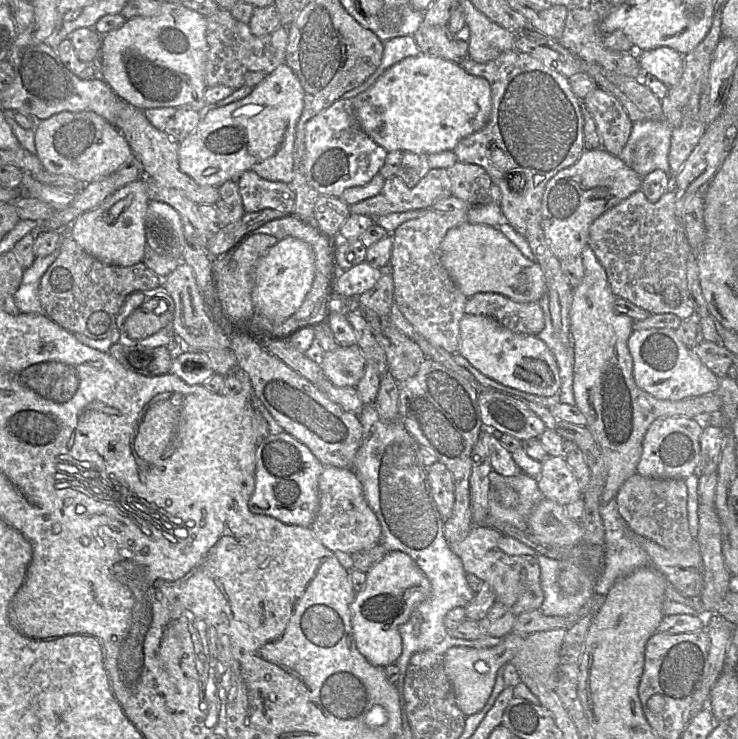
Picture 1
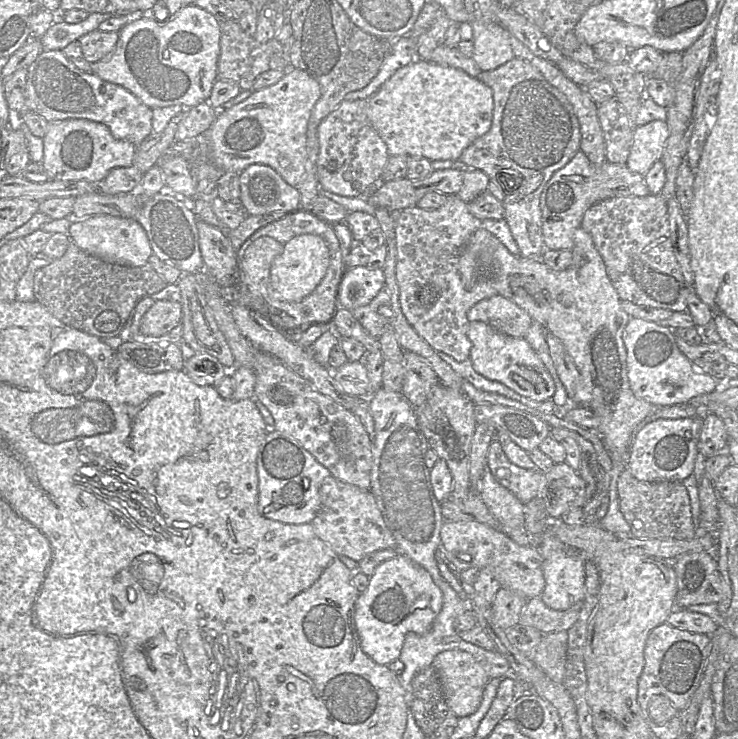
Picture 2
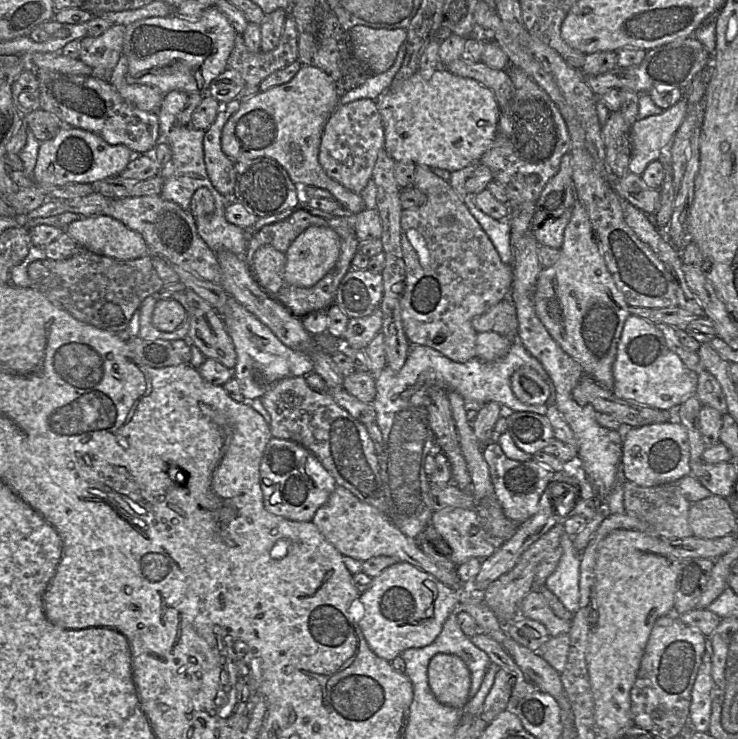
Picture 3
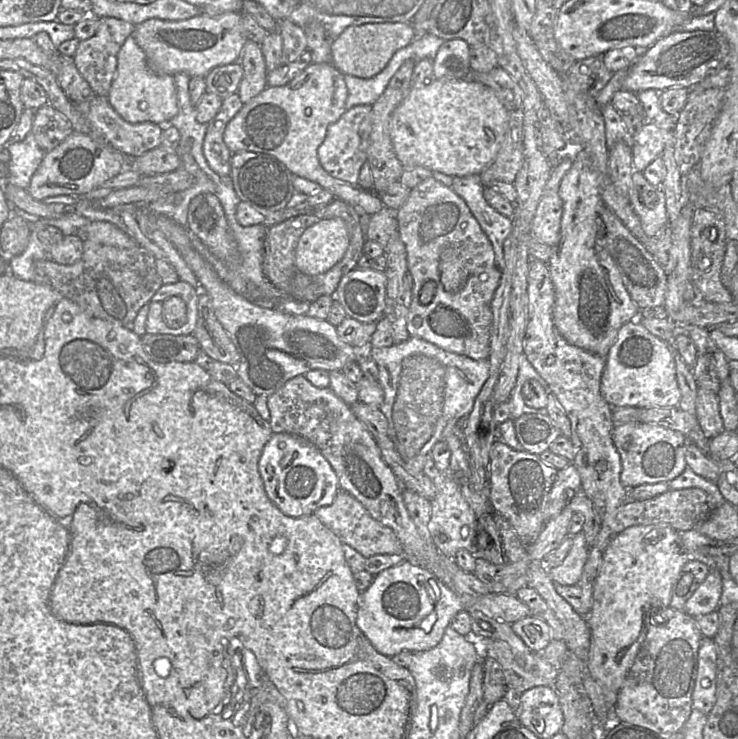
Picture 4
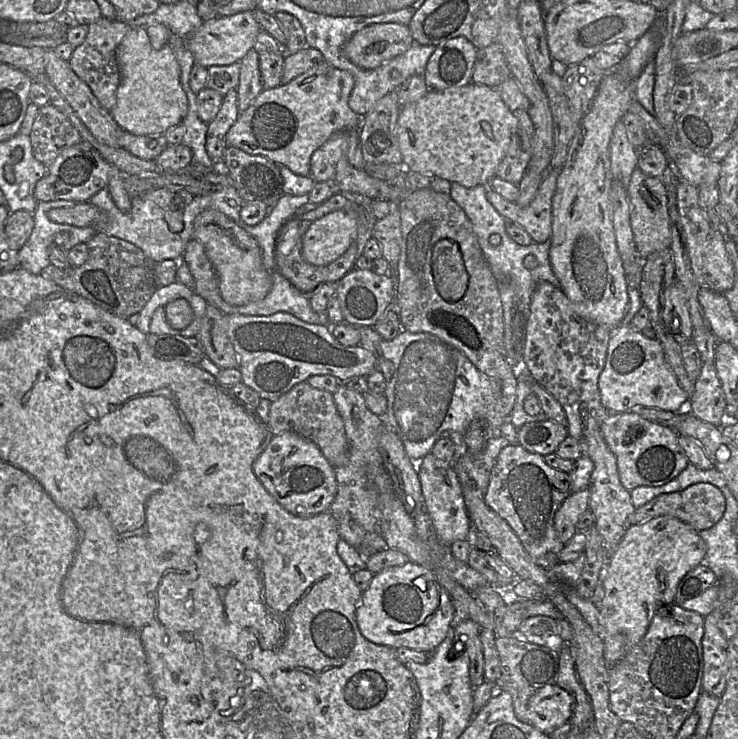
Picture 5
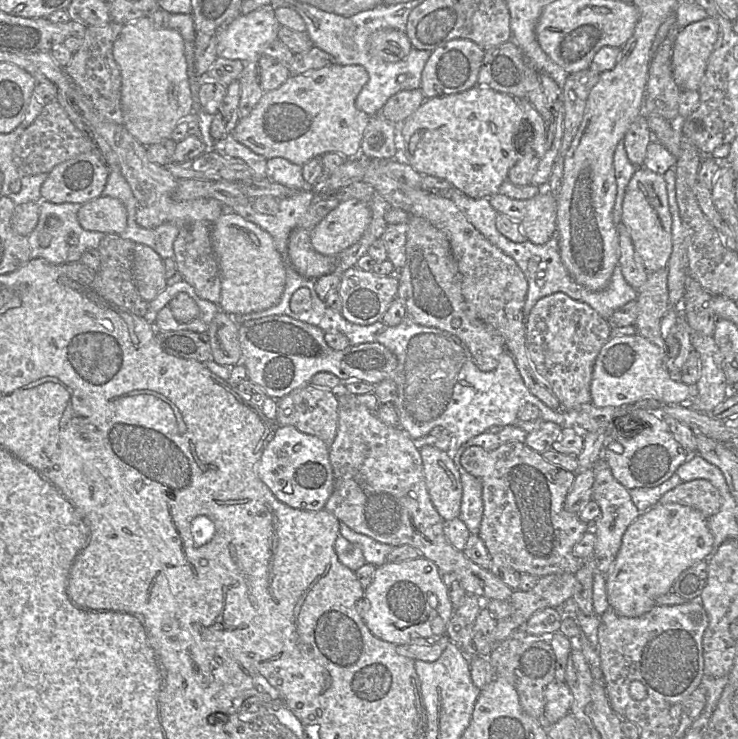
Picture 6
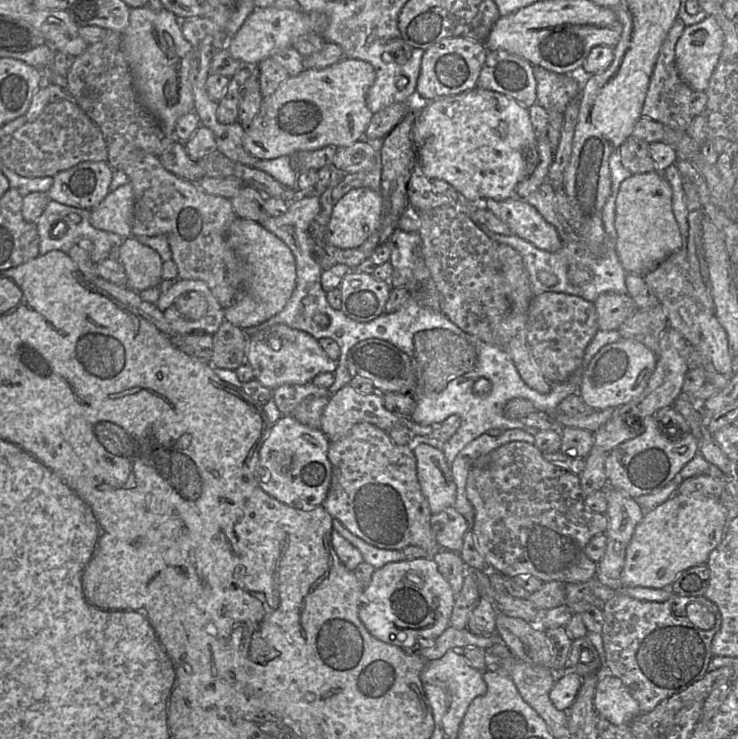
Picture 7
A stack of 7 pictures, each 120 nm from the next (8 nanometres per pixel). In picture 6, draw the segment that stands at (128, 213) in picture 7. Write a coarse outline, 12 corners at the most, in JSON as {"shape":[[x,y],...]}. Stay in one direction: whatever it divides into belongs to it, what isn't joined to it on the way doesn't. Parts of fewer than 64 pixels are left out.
{"shape":[[100,196],[82,204],[87,231],[119,235],[127,226],[120,200]]}

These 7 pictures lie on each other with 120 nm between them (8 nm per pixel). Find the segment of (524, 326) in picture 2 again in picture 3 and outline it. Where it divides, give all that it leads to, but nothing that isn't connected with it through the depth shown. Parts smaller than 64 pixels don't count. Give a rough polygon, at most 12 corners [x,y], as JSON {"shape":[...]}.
{"shape":[[506,298],[472,319],[476,332],[517,336],[514,303]]}

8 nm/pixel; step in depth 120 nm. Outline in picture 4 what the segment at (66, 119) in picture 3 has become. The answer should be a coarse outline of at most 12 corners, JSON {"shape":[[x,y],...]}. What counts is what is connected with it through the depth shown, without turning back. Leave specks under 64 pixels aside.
{"shape":[[107,97],[76,105],[92,128],[123,155],[161,144],[158,124],[125,121]]}

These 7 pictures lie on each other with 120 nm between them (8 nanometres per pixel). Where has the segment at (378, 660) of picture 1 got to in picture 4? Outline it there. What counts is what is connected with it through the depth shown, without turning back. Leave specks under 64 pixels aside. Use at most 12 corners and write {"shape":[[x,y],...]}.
{"shape":[[403,560],[361,594],[357,626],[381,654],[437,646],[461,610],[512,624],[516,595],[449,589]]}

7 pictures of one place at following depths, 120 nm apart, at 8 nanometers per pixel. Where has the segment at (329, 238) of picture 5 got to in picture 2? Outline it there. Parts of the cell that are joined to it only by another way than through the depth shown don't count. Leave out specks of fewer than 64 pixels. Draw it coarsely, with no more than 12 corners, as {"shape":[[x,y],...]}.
{"shape":[[318,235],[284,244],[270,269],[272,299],[300,302],[326,274]]}

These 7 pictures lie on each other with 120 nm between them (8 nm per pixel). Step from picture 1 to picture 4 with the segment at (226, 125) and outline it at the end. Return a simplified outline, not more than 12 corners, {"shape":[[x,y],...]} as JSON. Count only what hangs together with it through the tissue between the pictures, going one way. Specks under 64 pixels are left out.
{"shape":[[310,64],[227,124],[232,153],[269,154],[358,212],[375,191],[331,176],[318,147],[347,110],[344,75]]}

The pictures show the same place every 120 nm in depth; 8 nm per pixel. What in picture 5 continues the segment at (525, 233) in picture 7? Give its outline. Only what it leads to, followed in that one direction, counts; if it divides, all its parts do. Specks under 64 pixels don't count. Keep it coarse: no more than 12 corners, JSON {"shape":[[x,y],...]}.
{"shape":[[560,170],[547,171],[526,207],[490,188],[487,199],[534,243],[552,235],[552,199]]}

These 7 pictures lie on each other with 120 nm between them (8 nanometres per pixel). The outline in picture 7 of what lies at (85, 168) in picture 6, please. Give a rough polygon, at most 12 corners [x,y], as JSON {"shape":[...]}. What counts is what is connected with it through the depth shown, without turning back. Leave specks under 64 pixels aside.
{"shape":[[105,161],[55,174],[46,194],[91,210],[109,193]]}

